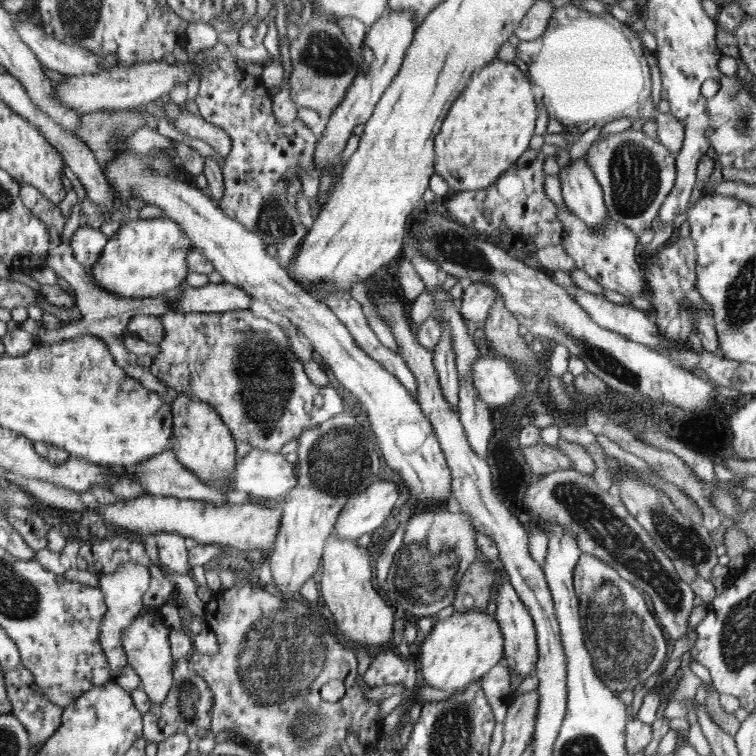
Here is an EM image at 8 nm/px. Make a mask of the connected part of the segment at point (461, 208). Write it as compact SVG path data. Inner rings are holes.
M530 149L513 167L502 175L497 183L483 190L457 191L447 198L446 212L450 220L474 229L502 248L502 236L506 240L506 252L527 266L543 270L535 254L540 248L562 244L563 225L557 220L555 203L545 194L543 172L546 156L542 151Z

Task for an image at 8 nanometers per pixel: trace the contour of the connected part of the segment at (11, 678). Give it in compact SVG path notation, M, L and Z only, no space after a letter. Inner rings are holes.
M22 665L12 671L4 672L4 682L8 690L8 698L12 702L12 714L21 721L22 725L29 730L34 748L39 748L46 740L55 735L61 727L61 717L64 715L64 708L54 704L46 696L47 691L43 690L34 679L29 669Z

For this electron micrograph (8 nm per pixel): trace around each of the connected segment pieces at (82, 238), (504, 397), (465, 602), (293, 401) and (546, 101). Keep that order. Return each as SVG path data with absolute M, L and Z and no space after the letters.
M79 227L71 238L71 250L77 262L90 267L99 259L108 238L98 229Z
M497 356L497 358L480 358L472 364L472 384L478 392L478 396L487 406L492 409L494 407L502 408L507 402L511 402L512 398L516 398L516 392L522 390L524 382L520 380L520 376L516 376L516 370L510 366L506 358Z
M478 557L466 571L465 578L458 584L457 599L453 608L457 612L466 612L474 608L484 609L490 600L494 580L494 572L488 568L488 562L482 562Z
M250 309L190 314L170 311L160 320L165 326L165 339L149 370L163 383L172 386L177 394L184 392L194 400L213 405L239 443L248 442L253 448L279 454L284 444L298 439L306 428L325 423L344 410L342 398L335 389L314 385L304 374L302 362L294 354L290 338L286 340L282 328L254 316Z
M574 4L555 8L544 34L531 41L520 41L516 52L518 61L526 68L530 66L528 74L532 74L532 78L536 78L536 82L542 86L543 106L550 117L556 118L564 126L565 139L569 147L576 142L578 136L595 125L603 127L618 118L644 118L646 121L656 122L660 142L670 153L677 155L680 152L685 138L684 123L672 113L664 113L654 106L652 74L640 39L632 29L618 21L610 12L603 10L601 14L590 13L580 10Z

